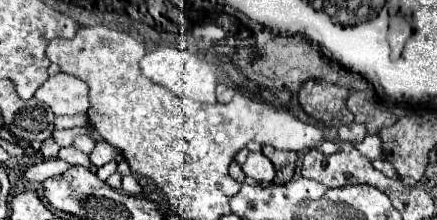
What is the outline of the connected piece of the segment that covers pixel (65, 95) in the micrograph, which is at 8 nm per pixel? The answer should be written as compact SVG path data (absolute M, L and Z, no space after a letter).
M56 74L50 76L38 90L36 98L52 108L56 116L60 114L80 114L88 110L90 88L84 80L74 78L70 74Z

